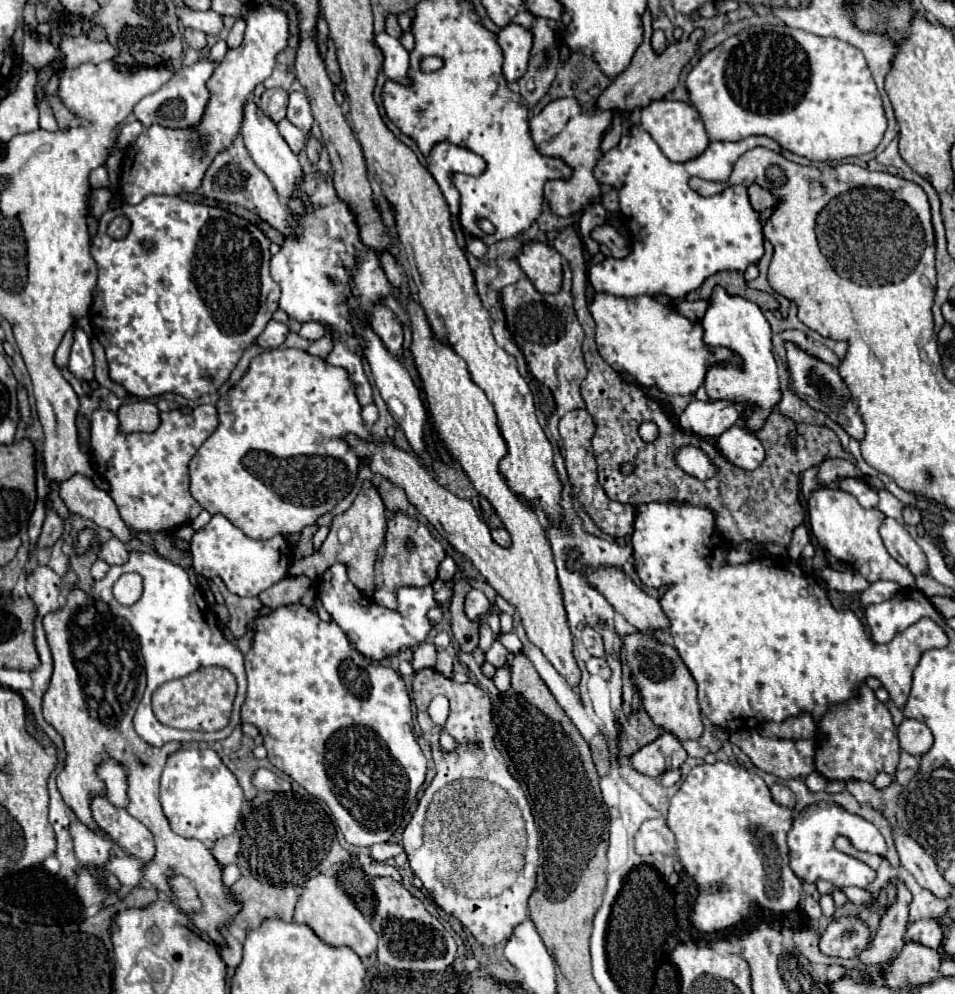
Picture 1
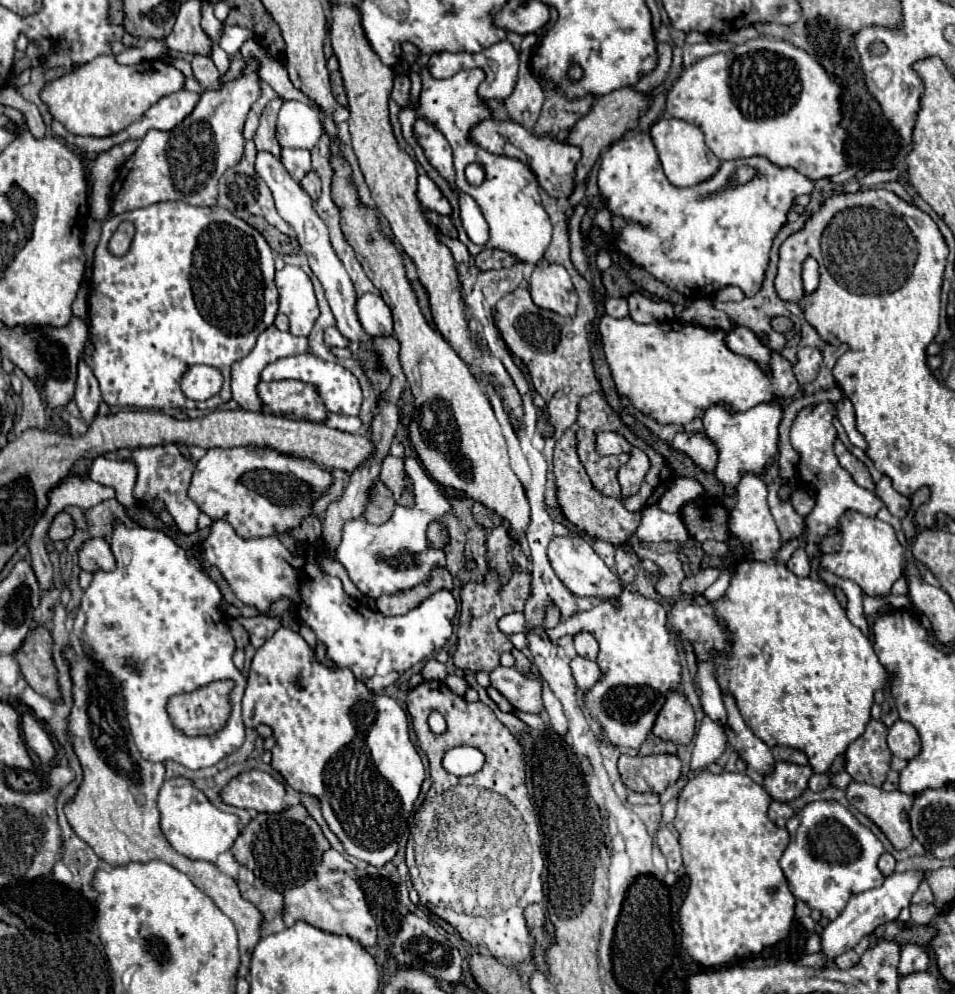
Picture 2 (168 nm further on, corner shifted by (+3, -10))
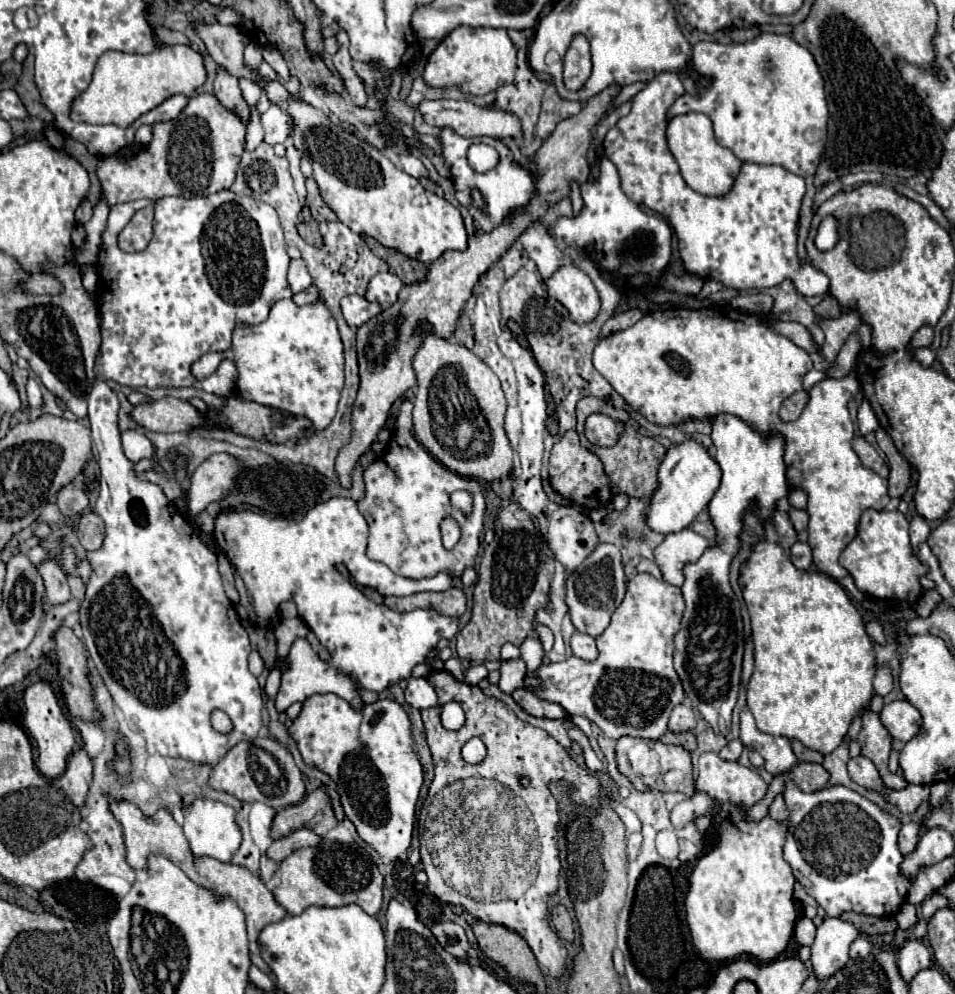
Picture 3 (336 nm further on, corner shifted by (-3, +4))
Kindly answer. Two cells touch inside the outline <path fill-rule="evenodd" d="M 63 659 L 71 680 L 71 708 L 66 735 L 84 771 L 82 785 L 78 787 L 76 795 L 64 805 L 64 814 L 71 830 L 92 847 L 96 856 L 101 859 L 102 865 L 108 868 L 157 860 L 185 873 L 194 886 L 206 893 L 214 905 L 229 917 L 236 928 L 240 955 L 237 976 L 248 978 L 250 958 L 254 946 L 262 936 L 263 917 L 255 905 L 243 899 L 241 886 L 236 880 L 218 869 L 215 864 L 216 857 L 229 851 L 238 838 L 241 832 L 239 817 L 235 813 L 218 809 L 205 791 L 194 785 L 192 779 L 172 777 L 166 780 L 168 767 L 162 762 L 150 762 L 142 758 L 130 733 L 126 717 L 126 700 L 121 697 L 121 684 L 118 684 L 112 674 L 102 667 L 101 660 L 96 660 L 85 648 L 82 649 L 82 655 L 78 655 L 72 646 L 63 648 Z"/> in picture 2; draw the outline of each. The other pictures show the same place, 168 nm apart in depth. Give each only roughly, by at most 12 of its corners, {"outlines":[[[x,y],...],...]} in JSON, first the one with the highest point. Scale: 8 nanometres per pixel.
{"outlines":[[[63,648],[66,735],[82,785],[64,805],[102,865],[163,861],[237,931],[248,978],[262,914],[211,861],[170,846],[121,684]],[[188,777],[165,780],[162,834],[190,859],[215,863],[241,832]]]}

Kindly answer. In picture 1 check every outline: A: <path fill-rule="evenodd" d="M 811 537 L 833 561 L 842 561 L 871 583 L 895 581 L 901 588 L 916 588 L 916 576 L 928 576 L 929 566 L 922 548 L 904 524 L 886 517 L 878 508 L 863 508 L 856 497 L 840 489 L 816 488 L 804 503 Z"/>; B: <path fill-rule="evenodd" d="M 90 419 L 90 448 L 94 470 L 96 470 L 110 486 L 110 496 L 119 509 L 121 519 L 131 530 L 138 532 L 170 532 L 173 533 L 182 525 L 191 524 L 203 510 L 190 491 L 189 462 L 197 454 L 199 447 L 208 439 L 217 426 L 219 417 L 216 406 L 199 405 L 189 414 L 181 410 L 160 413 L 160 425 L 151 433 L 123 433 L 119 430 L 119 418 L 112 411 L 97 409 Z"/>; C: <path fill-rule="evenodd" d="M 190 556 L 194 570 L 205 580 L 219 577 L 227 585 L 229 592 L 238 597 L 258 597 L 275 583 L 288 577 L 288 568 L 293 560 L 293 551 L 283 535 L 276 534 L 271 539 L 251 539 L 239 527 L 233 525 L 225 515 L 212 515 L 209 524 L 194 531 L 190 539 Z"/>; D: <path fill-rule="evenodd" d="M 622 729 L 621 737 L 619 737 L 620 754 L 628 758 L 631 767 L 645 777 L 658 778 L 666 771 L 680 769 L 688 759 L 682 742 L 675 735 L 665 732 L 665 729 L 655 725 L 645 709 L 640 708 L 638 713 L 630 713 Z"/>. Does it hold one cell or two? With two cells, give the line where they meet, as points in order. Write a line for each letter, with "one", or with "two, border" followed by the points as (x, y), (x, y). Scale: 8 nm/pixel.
A: two, border (886, 517), (879, 527), (882, 543), (886, 550), (915, 576)
B: one
C: one
D: two, border (665, 732), (655, 740), (639, 748), (628, 758)

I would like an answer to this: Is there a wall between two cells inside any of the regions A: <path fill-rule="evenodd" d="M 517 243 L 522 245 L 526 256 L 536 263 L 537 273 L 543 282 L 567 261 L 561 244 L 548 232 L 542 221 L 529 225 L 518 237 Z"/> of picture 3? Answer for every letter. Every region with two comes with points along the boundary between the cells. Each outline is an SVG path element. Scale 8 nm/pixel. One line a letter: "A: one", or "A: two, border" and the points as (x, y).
A: one

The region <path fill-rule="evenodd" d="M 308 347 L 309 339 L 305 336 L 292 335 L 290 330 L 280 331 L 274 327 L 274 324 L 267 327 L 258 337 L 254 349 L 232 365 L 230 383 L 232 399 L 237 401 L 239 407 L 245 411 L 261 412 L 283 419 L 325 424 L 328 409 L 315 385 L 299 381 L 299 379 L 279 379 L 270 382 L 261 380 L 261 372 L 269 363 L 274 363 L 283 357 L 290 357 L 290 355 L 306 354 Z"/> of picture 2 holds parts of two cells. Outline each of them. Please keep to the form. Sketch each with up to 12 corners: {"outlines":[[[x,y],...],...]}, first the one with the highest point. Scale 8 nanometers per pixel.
{"outlines":[[[267,327],[231,368],[232,399],[261,412],[261,372],[283,357],[306,354],[307,337]],[[259,381],[261,413],[323,423],[328,409],[315,385]]]}

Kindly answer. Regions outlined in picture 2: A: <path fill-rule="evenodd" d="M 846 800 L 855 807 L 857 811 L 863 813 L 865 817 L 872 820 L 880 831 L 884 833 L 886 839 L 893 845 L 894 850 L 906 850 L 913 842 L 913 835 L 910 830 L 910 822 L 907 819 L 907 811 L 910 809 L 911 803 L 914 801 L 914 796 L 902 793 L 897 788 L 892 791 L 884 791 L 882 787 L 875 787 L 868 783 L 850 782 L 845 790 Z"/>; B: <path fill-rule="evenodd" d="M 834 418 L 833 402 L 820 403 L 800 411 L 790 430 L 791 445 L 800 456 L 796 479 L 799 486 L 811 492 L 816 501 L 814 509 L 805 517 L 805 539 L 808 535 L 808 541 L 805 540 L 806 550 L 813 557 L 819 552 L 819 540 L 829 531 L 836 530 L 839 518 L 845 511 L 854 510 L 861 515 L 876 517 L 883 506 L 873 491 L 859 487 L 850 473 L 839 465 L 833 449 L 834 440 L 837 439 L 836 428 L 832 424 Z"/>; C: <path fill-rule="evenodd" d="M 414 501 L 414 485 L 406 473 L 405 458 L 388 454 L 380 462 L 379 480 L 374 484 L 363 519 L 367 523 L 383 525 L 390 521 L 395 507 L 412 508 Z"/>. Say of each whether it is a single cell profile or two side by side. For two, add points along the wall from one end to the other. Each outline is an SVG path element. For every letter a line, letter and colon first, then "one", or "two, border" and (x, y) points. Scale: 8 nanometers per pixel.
A: one
B: one
C: two, border (378, 480), (392, 494), (397, 505)

